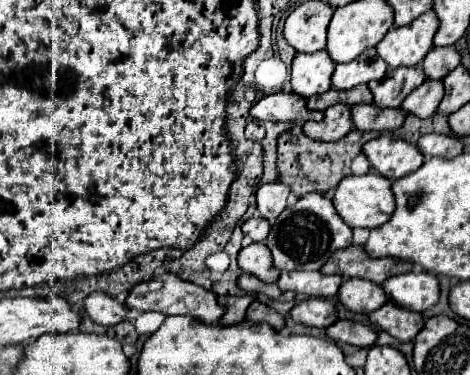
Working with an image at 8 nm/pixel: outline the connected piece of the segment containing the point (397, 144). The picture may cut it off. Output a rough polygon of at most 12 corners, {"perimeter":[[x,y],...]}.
{"perimeter":[[394,136],[366,142],[372,168],[390,180],[424,162],[418,146]]}

